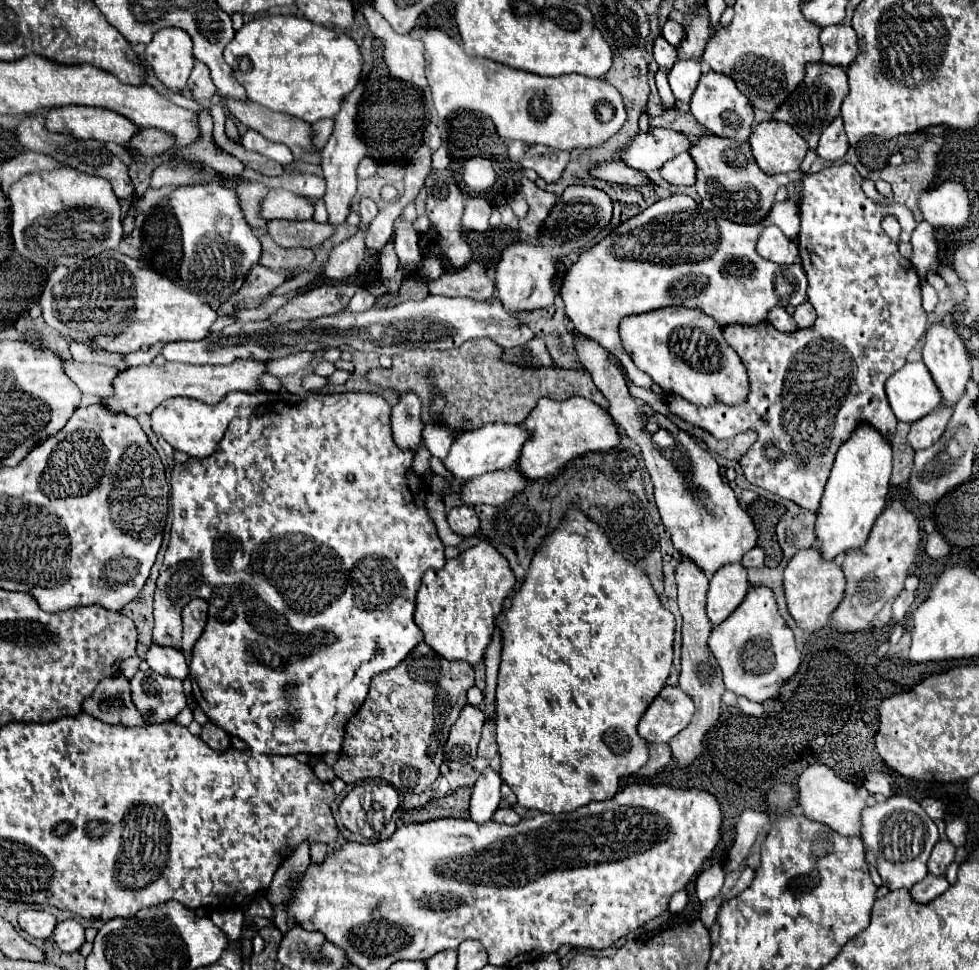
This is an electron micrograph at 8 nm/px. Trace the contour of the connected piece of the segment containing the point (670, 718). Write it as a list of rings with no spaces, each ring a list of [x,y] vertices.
[[[664,687],[650,703],[638,723],[638,733],[646,743],[668,743],[694,715],[692,699],[680,687]]]

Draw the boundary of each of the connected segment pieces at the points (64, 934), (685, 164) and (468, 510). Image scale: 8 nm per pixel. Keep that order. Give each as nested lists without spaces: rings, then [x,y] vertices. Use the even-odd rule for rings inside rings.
[[[74,919],[62,921],[56,925],[52,939],[64,953],[78,951],[84,945],[84,927]]]
[[[680,153],[672,161],[668,161],[662,169],[660,175],[672,183],[672,185],[694,185],[696,183],[696,163],[692,161],[690,153]]]
[[[462,505],[462,507],[454,507],[450,513],[448,513],[448,525],[454,533],[460,533],[464,537],[470,537],[478,531],[480,527],[480,521],[476,517],[476,511],[468,505]]]

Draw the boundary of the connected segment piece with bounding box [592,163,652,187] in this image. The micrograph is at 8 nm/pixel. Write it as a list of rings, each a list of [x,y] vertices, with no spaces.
[[[606,163],[602,169],[596,167],[592,173],[594,173],[596,177],[600,177],[600,179],[606,179],[606,181],[624,183],[624,185],[636,185],[636,187],[640,187],[640,185],[650,185],[650,183],[652,183],[652,179],[650,179],[648,175],[644,175],[644,173],[628,167],[628,165],[624,165],[624,163],[620,163],[620,165],[618,165],[618,163]]]

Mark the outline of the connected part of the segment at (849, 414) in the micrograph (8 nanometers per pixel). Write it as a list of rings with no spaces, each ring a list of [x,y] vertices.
[[[848,163],[832,165],[804,177],[804,195],[800,201],[802,229],[798,247],[804,271],[808,275],[808,301],[818,313],[816,323],[810,329],[796,329],[792,333],[782,333],[768,325],[768,321],[752,327],[724,327],[728,345],[740,355],[748,369],[748,399],[736,407],[722,403],[696,407],[688,401],[682,401],[678,395],[668,395],[668,407],[674,415],[696,427],[702,427],[716,439],[730,439],[750,429],[756,431],[758,441],[740,461],[746,479],[752,485],[790,499],[812,513],[818,513],[824,485],[828,481],[838,447],[850,439],[858,425],[866,423],[880,431],[886,439],[892,437],[898,421],[886,401],[884,383],[892,373],[904,367],[908,351],[918,343],[928,321],[920,301],[918,273],[914,271],[912,263],[900,255],[898,243],[894,243],[880,225],[886,215],[896,217],[902,227],[900,241],[908,241],[916,227],[914,215],[904,205],[874,203],[864,195],[860,185],[860,173]]]

